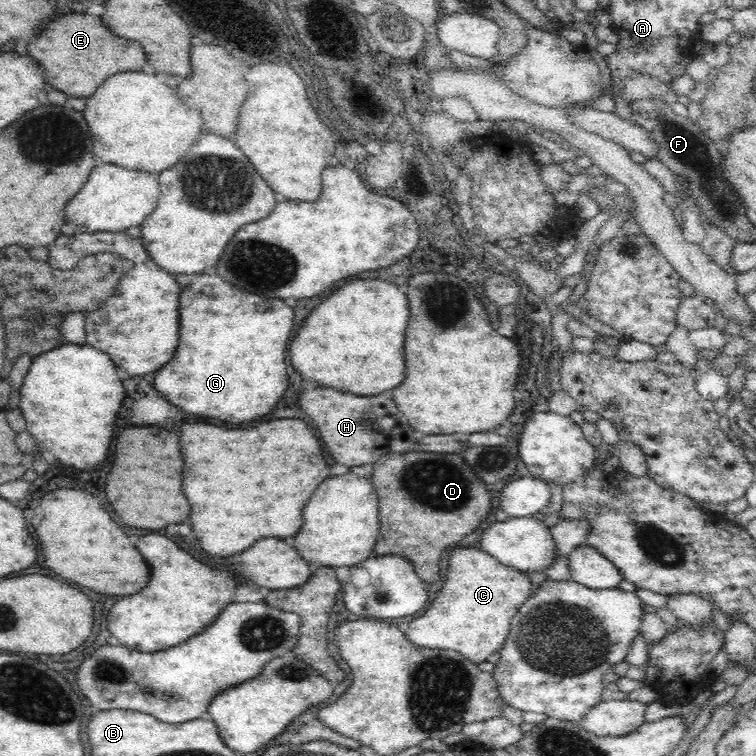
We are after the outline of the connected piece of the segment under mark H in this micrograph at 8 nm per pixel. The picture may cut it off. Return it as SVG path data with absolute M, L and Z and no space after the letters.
M316 388L300 394L302 410L316 422L320 440L338 464L360 466L371 464L388 452L416 450L416 442L425 434L418 434L398 410L394 400L386 396L354 396L332 388Z

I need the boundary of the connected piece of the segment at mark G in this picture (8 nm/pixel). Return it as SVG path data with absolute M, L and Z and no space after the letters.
M200 273L198 282L184 288L180 296L180 344L176 356L156 372L156 390L188 414L244 424L266 416L288 388L286 348L294 326L294 312L282 300L262 298L240 290L220 276Z

